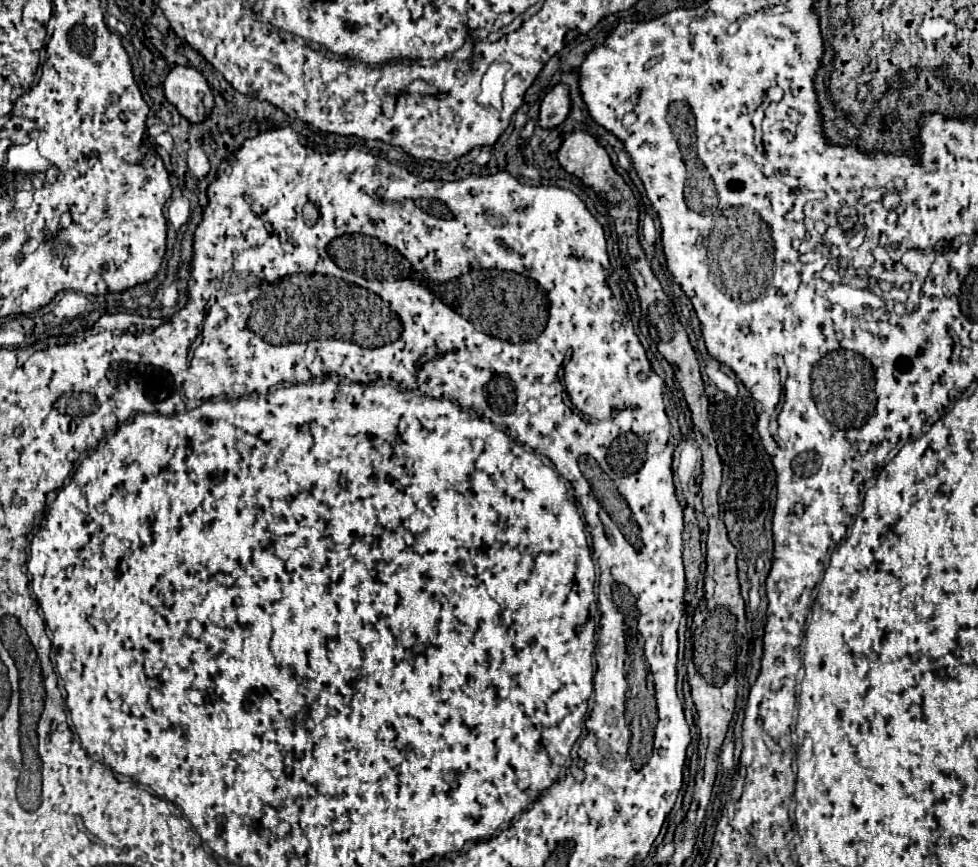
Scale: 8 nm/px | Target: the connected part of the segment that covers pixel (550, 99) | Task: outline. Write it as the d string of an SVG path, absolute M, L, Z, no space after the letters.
M559 83L543 99L541 111L539 111L539 123L545 129L557 127L557 125L561 125L567 119L569 111L571 111L569 87L563 85L563 83Z

